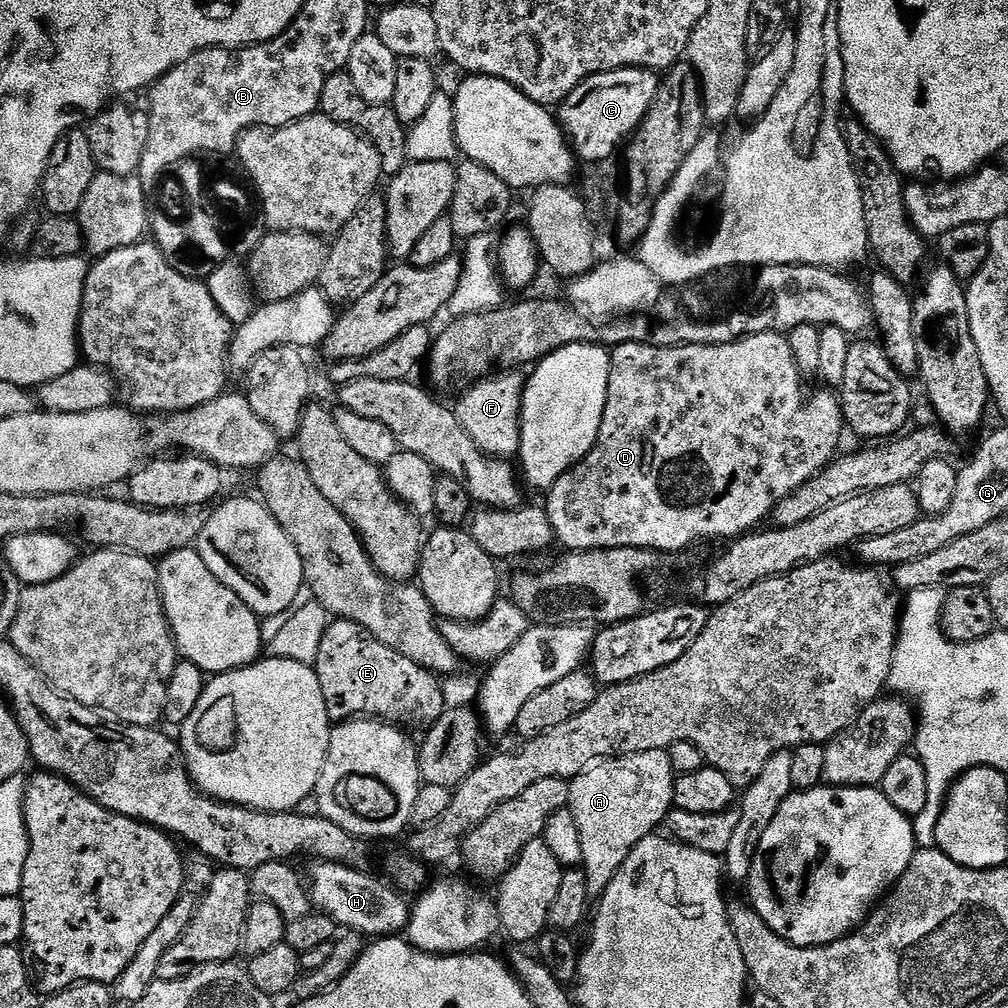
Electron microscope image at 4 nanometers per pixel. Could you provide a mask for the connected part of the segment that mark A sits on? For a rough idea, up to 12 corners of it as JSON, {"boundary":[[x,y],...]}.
{"boundary":[[671,751],[605,758],[570,780],[593,898],[667,821]]}

